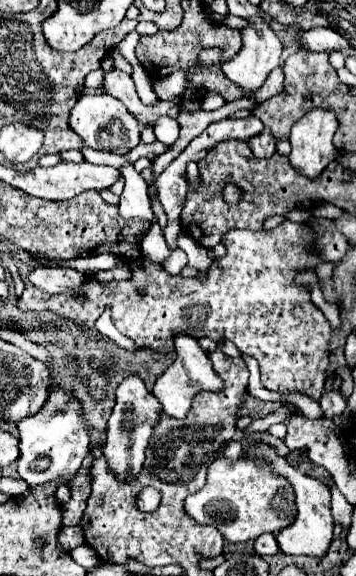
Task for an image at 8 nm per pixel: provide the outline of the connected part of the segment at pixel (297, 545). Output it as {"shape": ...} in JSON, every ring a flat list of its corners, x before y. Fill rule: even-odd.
{"shape":[[253,444,247,452,245,452,247,458,261,458,261,460,267,460,269,466,287,476,289,482,293,484,293,490,297,494,297,518,291,526,283,528,279,534,277,534,277,542,281,546,281,550,285,554,303,554,303,556,313,556,317,560,321,560,329,546,331,546,331,540,333,540,333,514,331,514,331,488,325,486,321,480,305,474,305,472,299,472,297,468,289,466,287,460,283,456,279,456,273,448,265,446,265,444]]}

